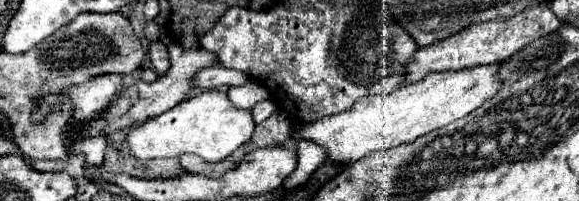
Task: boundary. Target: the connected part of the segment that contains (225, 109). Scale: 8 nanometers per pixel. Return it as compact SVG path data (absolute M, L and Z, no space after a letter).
M204 91L180 105L168 109L162 115L148 117L142 125L130 129L126 143L138 161L152 161L162 157L182 157L194 153L204 161L218 163L230 157L240 145L244 145L254 131L254 121L250 111L236 109L222 91Z

